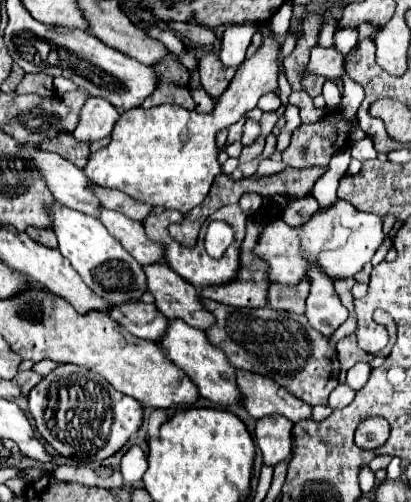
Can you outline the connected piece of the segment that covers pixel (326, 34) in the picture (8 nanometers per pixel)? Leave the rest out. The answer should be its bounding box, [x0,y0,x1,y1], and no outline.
[318,23,338,47]

